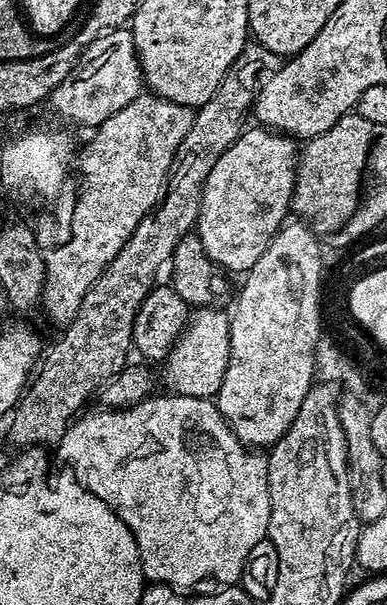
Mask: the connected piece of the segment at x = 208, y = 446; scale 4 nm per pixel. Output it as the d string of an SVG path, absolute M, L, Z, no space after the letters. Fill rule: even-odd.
M166 392L163 398L159 396L151 396L144 399L143 402L138 402L135 406L123 406L121 408L97 408L91 414L83 413L81 416L75 417L74 421L70 423L70 427L64 432L62 441L60 443L60 449L62 454L66 457L66 462L69 469L72 471L78 483L84 488L88 488L88 492L92 492L96 496L100 496L100 500L104 500L104 504L108 504L108 508L112 508L116 512L116 516L120 516L120 520L124 520L124 524L132 532L132 536L136 540L138 545L138 551L142 557L142 572L143 575L151 583L154 584L169 584L174 588L186 588L182 586L192 586L196 582L202 582L205 578L215 578L216 581L222 582L218 584L234 584L241 579L242 569L244 564L248 560L248 552L252 552L252 547L264 537L267 537L266 529L268 528L268 516L270 515L270 485L268 484L268 464L266 463L267 455L262 452L255 452L253 449L247 448L241 440L232 432L232 428L226 423L226 417L218 411L217 405L211 399L208 398L197 398L196 396L184 396L183 394L176 394Z

